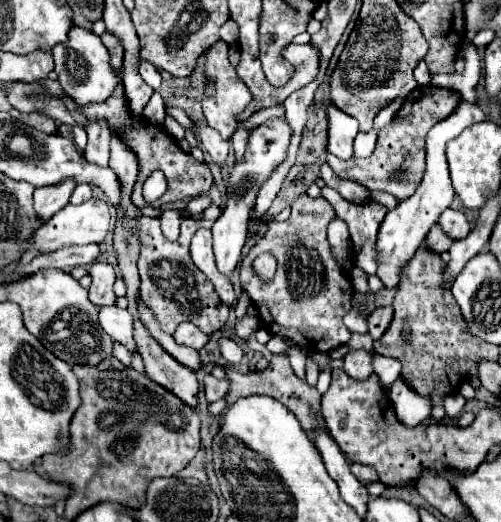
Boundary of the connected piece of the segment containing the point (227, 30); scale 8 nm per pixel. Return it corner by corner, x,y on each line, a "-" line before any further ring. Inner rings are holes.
228,18
228,20
222,24
222,28
220,28
220,38
222,38
224,42
228,42
230,46
236,46
236,44
238,44
238,34
240,34
238,24
236,24
232,18

